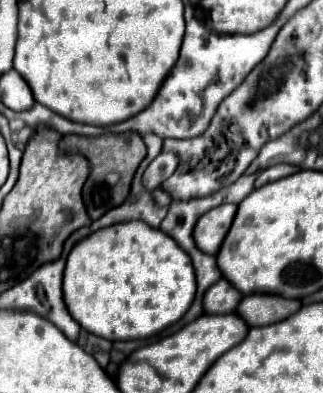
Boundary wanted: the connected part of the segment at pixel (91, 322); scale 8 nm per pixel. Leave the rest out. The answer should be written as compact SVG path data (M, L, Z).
M142 221L118 223L80 241L64 269L64 301L72 319L108 341L148 339L180 321L196 295L196 273L184 249Z

